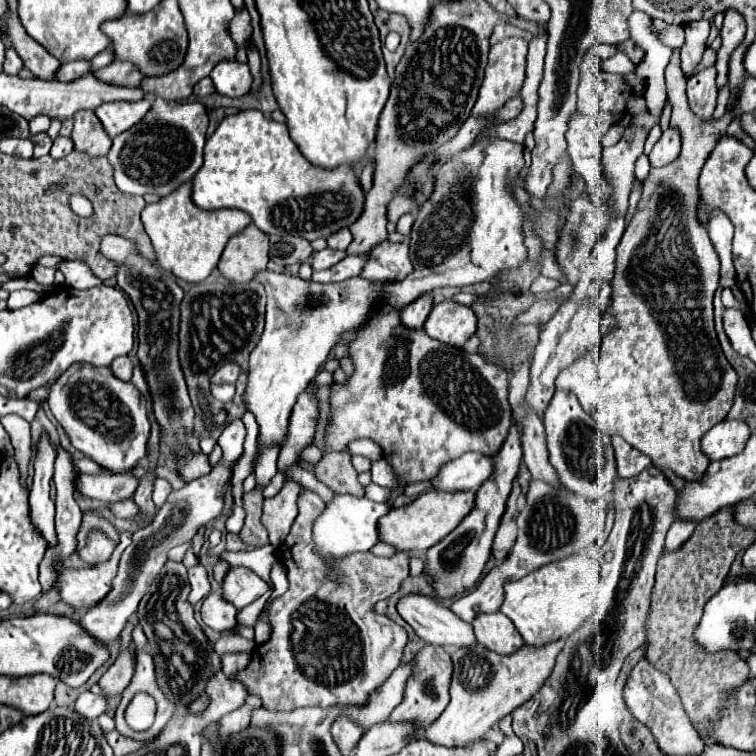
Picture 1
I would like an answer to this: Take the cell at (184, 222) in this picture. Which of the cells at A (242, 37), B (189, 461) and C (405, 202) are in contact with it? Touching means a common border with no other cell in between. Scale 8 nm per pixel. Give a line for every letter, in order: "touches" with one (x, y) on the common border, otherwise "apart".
A: apart
B: touches (172, 276)
C: apart

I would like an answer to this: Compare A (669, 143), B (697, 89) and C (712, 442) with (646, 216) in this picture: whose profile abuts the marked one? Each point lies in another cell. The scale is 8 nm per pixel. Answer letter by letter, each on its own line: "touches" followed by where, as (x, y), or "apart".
A: touches (679, 152)
B: touches (690, 107)
C: touches (703, 436)

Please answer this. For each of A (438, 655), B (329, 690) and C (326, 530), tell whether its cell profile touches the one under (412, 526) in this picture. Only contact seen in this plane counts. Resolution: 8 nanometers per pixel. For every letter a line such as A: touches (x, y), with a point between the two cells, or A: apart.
A: apart
B: touches (406, 551)
C: touches (378, 523)

